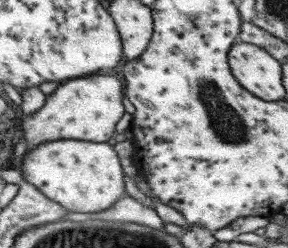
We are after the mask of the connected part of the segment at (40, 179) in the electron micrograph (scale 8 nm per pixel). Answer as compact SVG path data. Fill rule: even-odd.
M81 140L45 142L27 150L21 165L22 176L47 198L58 202L70 212L82 212L94 217L126 196L124 172L113 148L108 143Z

